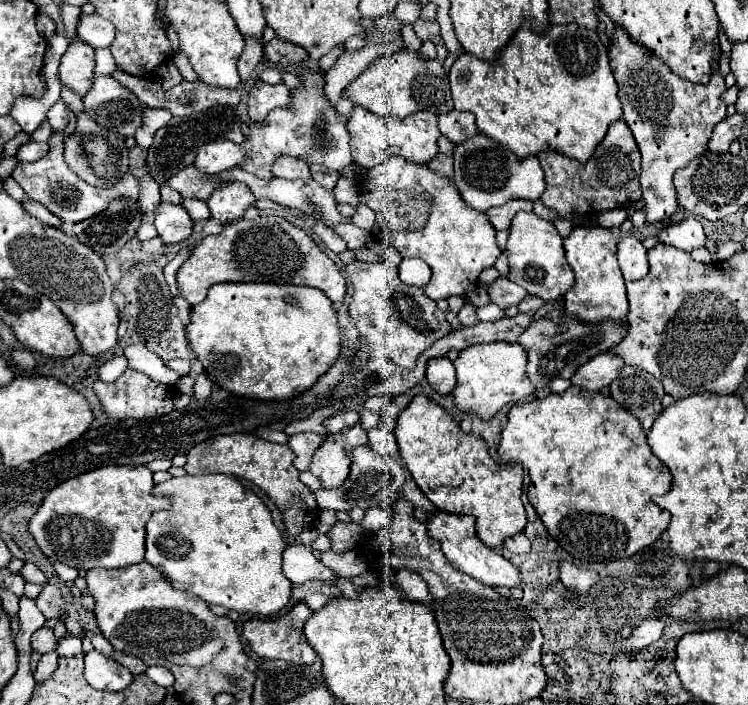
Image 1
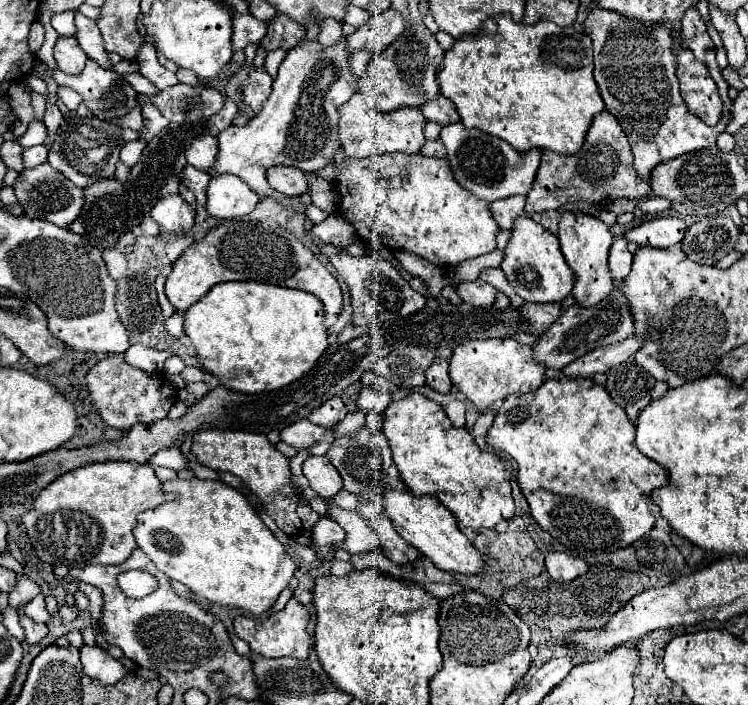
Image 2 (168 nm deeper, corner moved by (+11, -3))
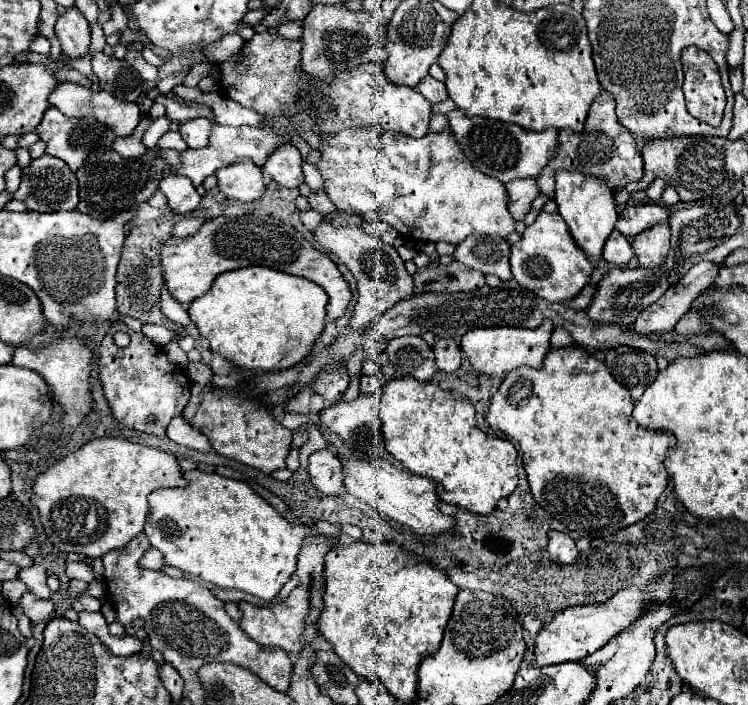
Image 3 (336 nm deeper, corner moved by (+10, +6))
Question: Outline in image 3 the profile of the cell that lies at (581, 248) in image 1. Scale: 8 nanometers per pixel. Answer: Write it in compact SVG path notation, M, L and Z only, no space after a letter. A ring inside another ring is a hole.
M558 169L554 201L558 203L558 213L568 223L574 241L592 259L592 263L596 263L602 257L602 247L606 243L606 237L614 231L614 225L618 221L614 191L600 177L584 175L578 169Z

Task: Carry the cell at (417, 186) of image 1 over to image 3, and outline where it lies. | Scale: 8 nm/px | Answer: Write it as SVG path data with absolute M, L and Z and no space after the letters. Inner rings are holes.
M360 127L360 129L342 129L326 139L322 139L322 147L320 147L320 161L318 161L318 171L324 179L324 191L328 193L330 201L340 209L340 201L342 203L342 209L344 211L350 211L354 209L356 213L362 213L366 219L380 219L384 223L390 223L402 237L412 237L414 241L448 241L448 243L462 243L468 235L498 235L498 237L506 237L510 235L514 229L516 229L516 221L512 219L510 211L508 211L508 193L506 193L506 185L490 175L484 175L480 169L476 169L470 161L466 161L464 157L464 151L460 149L456 137L452 135L452 131L446 127L446 131L440 131L440 133L426 133L424 137L420 139L414 139L414 137L406 137L406 135L398 135L398 133L382 133L380 127Z

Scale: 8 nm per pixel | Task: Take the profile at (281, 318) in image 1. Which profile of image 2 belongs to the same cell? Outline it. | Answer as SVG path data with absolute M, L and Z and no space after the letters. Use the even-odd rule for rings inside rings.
M259 282L215 284L197 304L185 312L185 334L189 336L201 366L219 378L221 386L243 394L273 392L305 376L327 348L323 306L309 292Z

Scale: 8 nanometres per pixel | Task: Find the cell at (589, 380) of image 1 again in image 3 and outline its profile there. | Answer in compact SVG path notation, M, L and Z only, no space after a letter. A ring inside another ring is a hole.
M702 261L694 265L676 285L672 285L656 303L646 307L632 329L640 335L654 331L672 331L676 321L688 313L692 301L714 283L718 277L720 263Z

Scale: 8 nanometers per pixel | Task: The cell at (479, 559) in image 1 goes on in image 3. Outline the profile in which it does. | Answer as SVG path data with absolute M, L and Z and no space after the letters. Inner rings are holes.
M342 459L344 463L344 487L350 495L362 499L370 507L378 509L380 513L386 513L390 519L414 529L420 535L438 535L448 533L454 527L454 519L450 515L444 515L436 507L436 487L428 479L422 479L420 475L408 473L408 469L394 467L394 463L380 459L378 461L360 461L360 459Z

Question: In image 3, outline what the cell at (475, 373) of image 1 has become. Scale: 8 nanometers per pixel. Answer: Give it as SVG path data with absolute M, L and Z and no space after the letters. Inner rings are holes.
M544 319L540 327L526 329L526 327L490 327L490 329L472 329L470 333L462 335L462 353L470 361L470 365L496 379L504 379L512 369L530 365L534 369L542 367L544 355L550 349L550 335L554 331L552 321Z

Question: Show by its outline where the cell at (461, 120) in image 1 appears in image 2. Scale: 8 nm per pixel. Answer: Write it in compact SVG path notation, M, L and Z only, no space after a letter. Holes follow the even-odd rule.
M439 96L437 100L433 102L427 102L423 108L421 108L423 116L429 120L429 122L435 122L439 126L447 126L447 124L453 124L453 122L459 122L459 114L457 110L453 108L453 104Z

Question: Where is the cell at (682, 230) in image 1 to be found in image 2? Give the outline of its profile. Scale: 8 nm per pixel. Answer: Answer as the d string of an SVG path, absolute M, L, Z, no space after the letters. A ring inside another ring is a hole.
M667 216L667 218L655 218L649 220L637 228L627 230L625 238L629 242L635 242L637 246L653 246L653 248L671 248L679 244L685 236L687 224L679 216Z

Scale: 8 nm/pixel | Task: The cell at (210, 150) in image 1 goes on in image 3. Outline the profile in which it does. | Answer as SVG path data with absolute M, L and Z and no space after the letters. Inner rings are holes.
M192 119L180 125L180 135L190 149L202 149L208 145L212 123L208 119Z

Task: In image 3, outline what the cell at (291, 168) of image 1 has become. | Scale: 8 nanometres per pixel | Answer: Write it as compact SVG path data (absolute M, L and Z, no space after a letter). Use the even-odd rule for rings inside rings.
M286 143L286 145L278 145L278 149L274 149L274 153L266 159L264 167L262 167L278 185L294 189L304 181L304 173L302 173L302 155L300 151Z

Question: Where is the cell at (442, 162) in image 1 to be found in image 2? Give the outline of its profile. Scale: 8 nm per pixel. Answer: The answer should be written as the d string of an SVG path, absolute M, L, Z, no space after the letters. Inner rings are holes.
M433 140L433 142L425 142L421 148L423 156L435 156L435 158L445 158L445 146L441 140Z

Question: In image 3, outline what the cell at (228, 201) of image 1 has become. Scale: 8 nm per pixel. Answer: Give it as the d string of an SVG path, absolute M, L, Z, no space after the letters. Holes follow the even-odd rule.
M250 159L242 163L234 163L226 169L220 169L216 177L218 177L218 187L222 189L222 193L242 203L256 201L266 191L262 169Z

